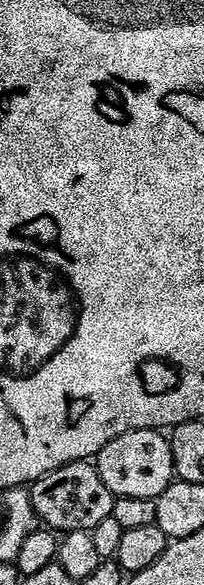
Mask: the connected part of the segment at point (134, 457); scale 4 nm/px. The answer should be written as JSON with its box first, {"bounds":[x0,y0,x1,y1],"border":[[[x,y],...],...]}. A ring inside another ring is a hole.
{"bounds":[94,429,177,501],"border":[[[135,429],[106,443],[106,447],[96,454],[94,464],[98,475],[102,475],[102,483],[110,487],[116,498],[155,501],[177,480],[172,442],[158,429]]]}

